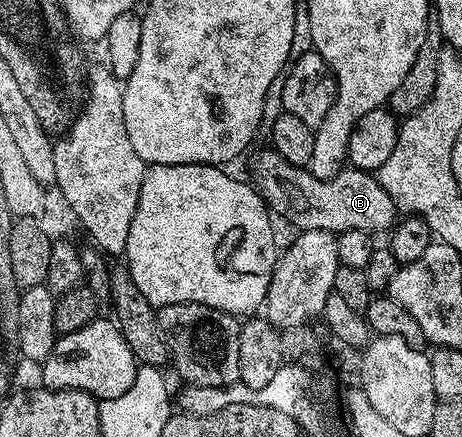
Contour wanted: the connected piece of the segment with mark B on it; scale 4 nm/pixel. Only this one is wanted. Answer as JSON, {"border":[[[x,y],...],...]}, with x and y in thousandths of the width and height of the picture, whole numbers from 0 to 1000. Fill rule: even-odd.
{"border":[[[574,341],[545,373],[541,416],[554,430],[556,442],[571,453],[582,485],[597,497],[608,492],[619,508],[634,510],[643,531],[688,524],[734,533],[775,524],[799,533],[816,533],[814,529],[840,533],[846,531],[861,501],[857,462],[844,451],[844,442],[835,442],[835,432],[827,432],[827,423],[814,412],[812,398],[792,391],[747,387],[721,410],[690,410],[656,382],[628,378],[628,368],[619,368],[619,359],[610,359],[600,346]]]}

